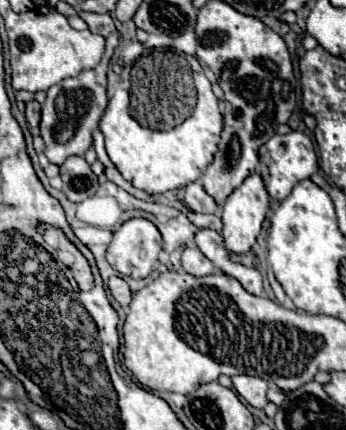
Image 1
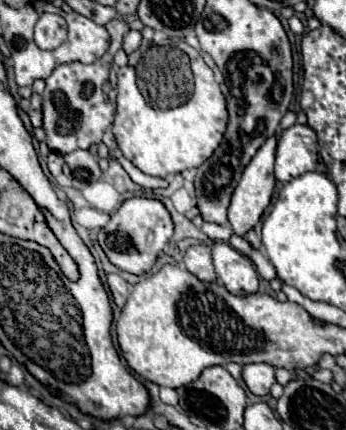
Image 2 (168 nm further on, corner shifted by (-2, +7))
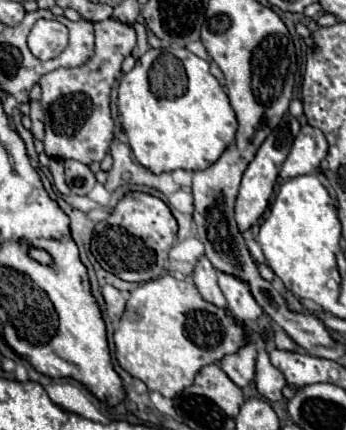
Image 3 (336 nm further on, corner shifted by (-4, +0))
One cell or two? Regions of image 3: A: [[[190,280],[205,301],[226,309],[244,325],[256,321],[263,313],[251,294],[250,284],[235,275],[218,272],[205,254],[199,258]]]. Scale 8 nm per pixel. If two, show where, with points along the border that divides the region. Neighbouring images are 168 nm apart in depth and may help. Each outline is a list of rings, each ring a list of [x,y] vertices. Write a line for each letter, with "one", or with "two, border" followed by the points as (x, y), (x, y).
A: two, border (218, 272), (217, 283), (225, 300), (225, 306), (230, 313)

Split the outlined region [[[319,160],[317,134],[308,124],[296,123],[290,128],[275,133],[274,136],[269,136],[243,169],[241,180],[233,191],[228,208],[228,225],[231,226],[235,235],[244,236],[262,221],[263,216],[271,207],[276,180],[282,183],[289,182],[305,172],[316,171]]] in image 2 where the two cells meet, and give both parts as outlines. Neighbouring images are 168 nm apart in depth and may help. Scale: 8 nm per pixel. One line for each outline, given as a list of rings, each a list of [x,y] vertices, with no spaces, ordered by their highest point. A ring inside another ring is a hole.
[[[296,123],[279,132],[274,162],[276,180],[289,182],[305,172],[316,171],[319,160],[317,134],[308,124]]]
[[[275,133],[274,136],[269,136],[265,140],[265,143],[260,146],[255,156],[243,169],[241,180],[233,191],[228,208],[228,225],[231,226],[236,236],[244,236],[246,232],[253,229],[258,222],[262,221],[263,216],[267,214],[267,210],[271,207],[272,194],[276,184],[274,162],[276,160],[278,137],[279,133]]]

